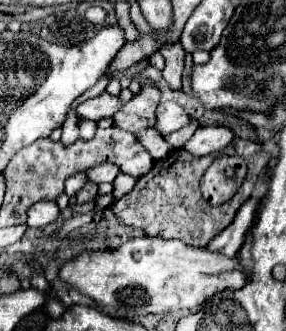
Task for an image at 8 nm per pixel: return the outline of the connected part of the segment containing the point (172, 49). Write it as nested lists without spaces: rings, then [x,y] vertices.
[[[180,42],[162,44],[162,48],[158,52],[166,60],[166,66],[162,70],[164,80],[168,82],[170,88],[182,88],[182,72],[184,72],[184,48],[182,48],[182,44]]]

